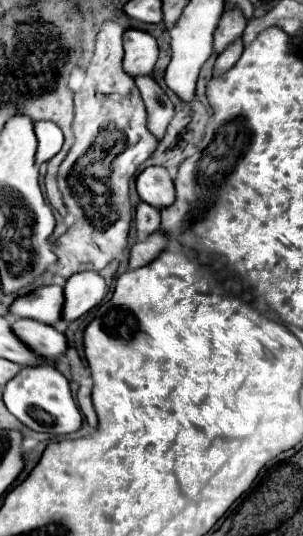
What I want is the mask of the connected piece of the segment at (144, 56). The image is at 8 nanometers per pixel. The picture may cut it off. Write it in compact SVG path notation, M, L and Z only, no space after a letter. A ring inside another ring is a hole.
M138 29L124 31L122 67L130 77L136 79L142 75L152 75L156 59L158 59L158 45L150 33Z

